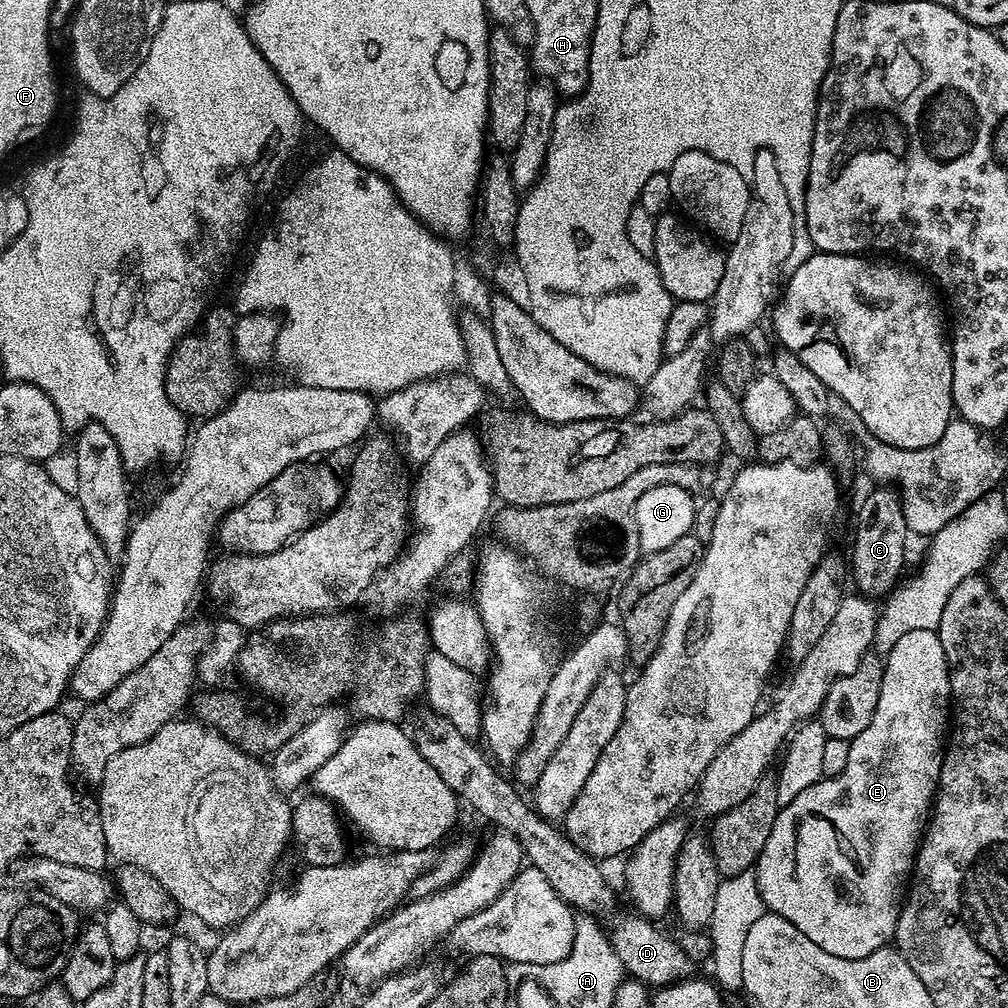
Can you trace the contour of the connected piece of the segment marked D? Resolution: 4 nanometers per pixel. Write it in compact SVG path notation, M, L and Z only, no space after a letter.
M635 911L624 912L612 920L610 939L615 953L622 962L625 973L633 980L641 980L649 986L668 985L693 975L694 961L684 953L683 947L676 944L660 928L655 928L649 917L637 914Z

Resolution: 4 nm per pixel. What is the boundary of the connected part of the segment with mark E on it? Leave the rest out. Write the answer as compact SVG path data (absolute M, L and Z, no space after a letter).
M910 630L910 634L898 638L898 642L894 642L892 649L886 653L882 690L878 694L878 706L874 710L874 718L870 718L870 726L866 726L866 730L862 730L862 734L858 734L850 742L850 758L846 762L846 770L842 770L842 774L837 776L821 778L814 786L802 790L802 794L798 794L794 802L783 805L776 816L774 830L770 830L770 838L766 838L766 846L756 860L754 871L758 882L758 894L762 894L765 909L786 918L786 922L798 926L798 930L802 930L802 934L806 934L810 942L822 946L822 950L826 950L826 954L834 954L834 958L850 958L851 960L866 958L874 954L874 950L887 948L893 943L896 923L900 917L902 897L906 892L906 881L916 863L916 850L920 846L922 833L929 819L930 809L933 807L936 789L940 782L940 767L944 761L946 733L950 728L951 694L948 663L939 635L930 630Z

